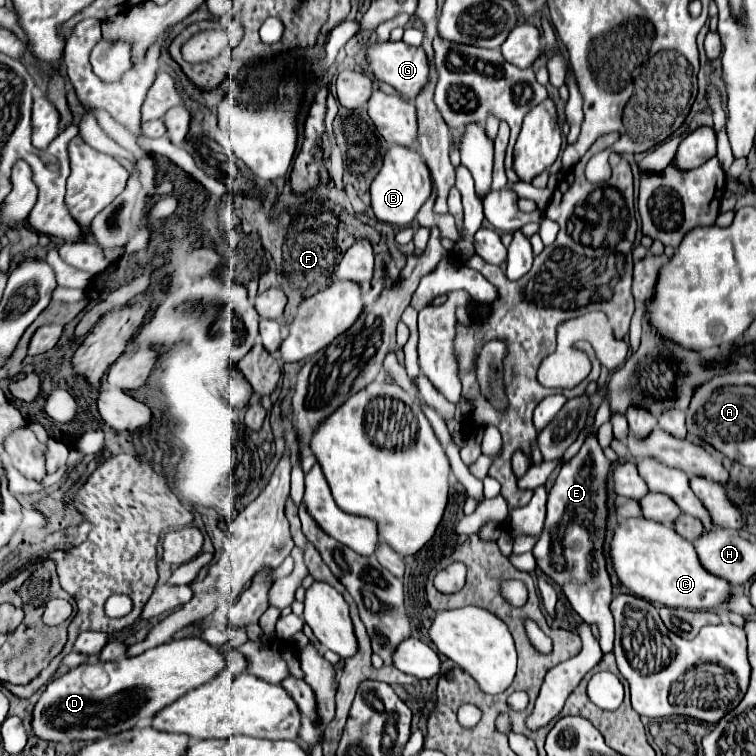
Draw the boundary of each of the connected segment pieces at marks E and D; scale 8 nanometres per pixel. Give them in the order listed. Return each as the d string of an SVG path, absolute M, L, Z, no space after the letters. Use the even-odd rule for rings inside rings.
M590 435L580 451L562 465L554 487L548 493L548 513L544 531L534 545L534 557L538 569L550 579L558 581L572 609L588 623L598 627L599 645L603 653L610 653L614 647L615 627L610 601L612 583L606 571L604 541L608 523L608 479L612 475L612 461L606 459L596 437ZM586 517L586 525L580 521Z
M198 637L172 639L142 655L122 657L114 663L82 663L46 685L34 707L34 735L46 741L106 739L136 727L142 719L154 719L158 711L202 683L210 683L226 667L232 667L232 673L240 675L248 673L250 663L242 653L230 651L230 655L224 655L220 647L212 647Z

